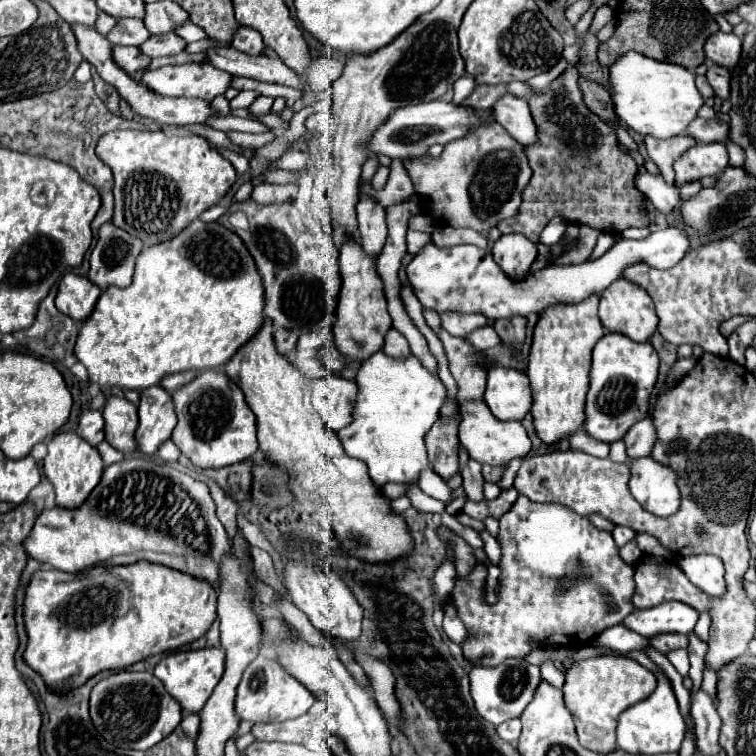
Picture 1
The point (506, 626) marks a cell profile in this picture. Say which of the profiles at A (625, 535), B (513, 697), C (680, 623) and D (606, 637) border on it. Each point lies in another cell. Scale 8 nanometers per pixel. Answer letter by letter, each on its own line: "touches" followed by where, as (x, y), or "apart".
A: touches (614, 540)
B: touches (500, 663)
C: touches (626, 616)
D: touches (603, 630)

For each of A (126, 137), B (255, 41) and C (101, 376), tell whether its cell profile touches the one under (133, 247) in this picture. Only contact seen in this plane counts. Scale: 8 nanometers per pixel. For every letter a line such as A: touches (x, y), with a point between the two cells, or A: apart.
A: touches (128, 232)
B: apart
C: touches (132, 275)

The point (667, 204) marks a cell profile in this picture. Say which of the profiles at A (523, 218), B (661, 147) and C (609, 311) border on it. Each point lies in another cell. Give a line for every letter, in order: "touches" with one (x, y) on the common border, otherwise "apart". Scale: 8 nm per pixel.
A: touches (638, 189)
B: touches (665, 180)
C: apart

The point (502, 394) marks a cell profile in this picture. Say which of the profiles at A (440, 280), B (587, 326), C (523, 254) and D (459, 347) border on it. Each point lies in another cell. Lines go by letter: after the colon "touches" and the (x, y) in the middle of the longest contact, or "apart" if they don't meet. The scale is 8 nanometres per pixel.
A: apart
B: touches (530, 388)
C: apart
D: touches (485, 382)

